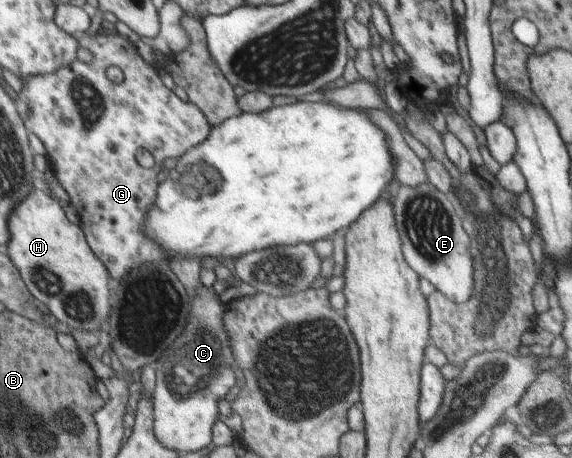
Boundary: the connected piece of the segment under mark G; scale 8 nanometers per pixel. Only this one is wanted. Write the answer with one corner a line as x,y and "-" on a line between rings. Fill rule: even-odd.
102,30
95,35
78,36
79,46
86,48
93,59
84,62
80,58
60,66
55,73
37,74
28,77
18,97
27,104
28,128
37,135
46,148
46,156
61,185
69,192
70,202
80,214
81,226
87,234
92,250
107,266
112,278
122,280
134,268
156,258
168,258
159,243
143,232
147,212
157,201
159,184
156,174
163,170
166,158
179,159
188,150
211,136
213,127
209,118
194,102
182,100
173,89
168,88
158,74
156,66
148,64
136,46
120,34
108,34
-
110,66
117,66
124,76
121,82
112,82
106,74
-
147,149
155,164
144,168
136,158
138,150

